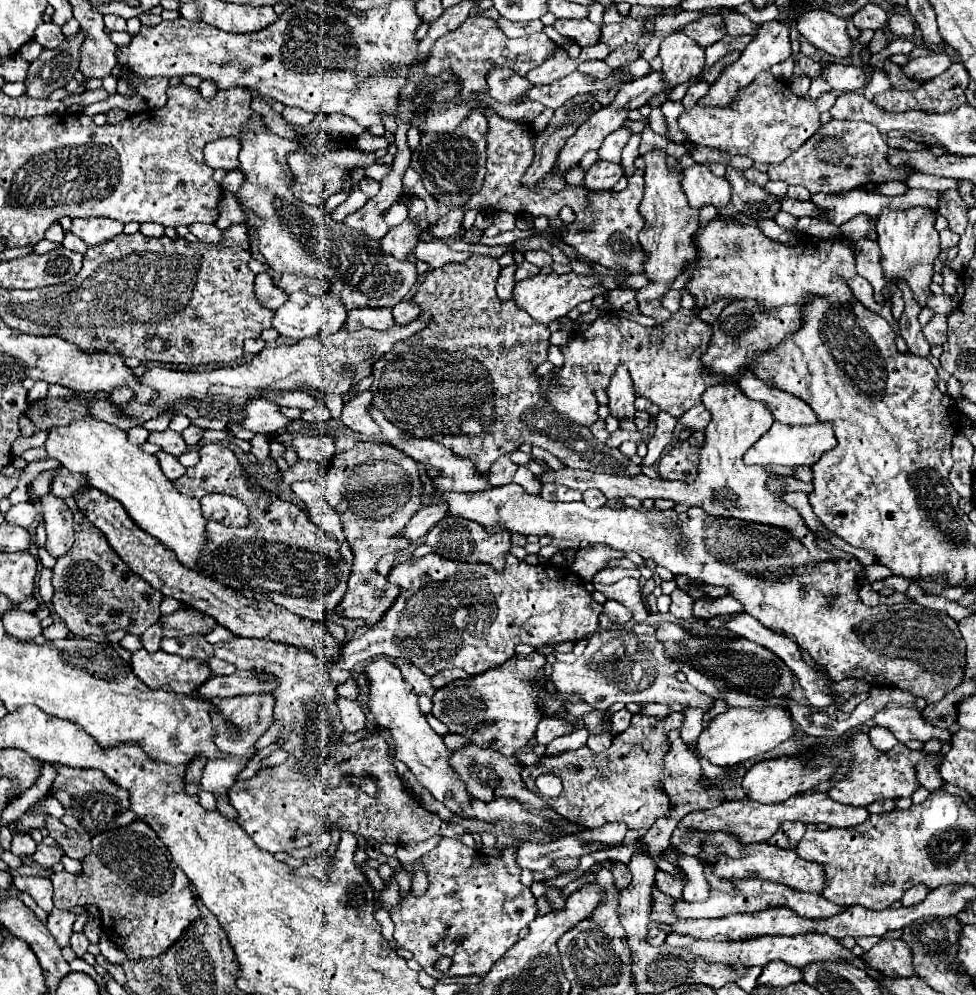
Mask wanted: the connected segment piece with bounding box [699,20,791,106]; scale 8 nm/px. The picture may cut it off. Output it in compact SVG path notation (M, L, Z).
M771 20L771 22L765 22L761 26L761 30L757 32L757 36L753 38L753 42L741 52L741 58L733 64L729 64L723 74L711 84L711 90L707 92L707 96L703 96L699 100L699 104L705 104L705 106L725 106L733 100L733 96L737 94L737 90L741 86L747 86L753 82L753 78L763 72L763 70L769 70L773 64L779 64L783 60L787 60L791 56L791 42L789 42L789 28L783 26L781 22L777 20Z

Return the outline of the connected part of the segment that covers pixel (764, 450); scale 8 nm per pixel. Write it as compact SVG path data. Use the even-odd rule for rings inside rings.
M773 422L769 432L765 432L751 448L745 452L745 464L781 464L781 466L811 466L815 464L823 452L835 448L837 440L829 424L817 422L817 426L789 426L781 422Z

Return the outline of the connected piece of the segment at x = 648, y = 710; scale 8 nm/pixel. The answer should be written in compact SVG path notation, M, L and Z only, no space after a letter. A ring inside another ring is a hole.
M641 704L641 714L651 716L655 720L663 720L671 714L671 708L663 706L663 704Z

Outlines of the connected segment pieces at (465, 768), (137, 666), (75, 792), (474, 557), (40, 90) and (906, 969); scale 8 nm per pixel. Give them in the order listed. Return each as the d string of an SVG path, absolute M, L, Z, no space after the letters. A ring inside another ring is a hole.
M467 744L467 746L461 746L459 752L451 750L449 766L465 782L465 788L469 790L471 796L475 796L479 800L485 800L485 802L493 800L495 796L511 796L511 798L521 800L523 804L529 804L531 810L541 812L547 820L557 822L557 812L551 810L545 804L545 800L541 800L539 796L535 796L533 792L529 792L525 788L525 784L521 782L521 764L519 764L519 760L515 756L503 756L503 754L495 752L495 750L479 748L477 744ZM457 760L459 760L459 768L457 768Z
M145 648L133 652L131 668L149 688L171 686L177 694L193 694L213 676L203 660L167 654L165 650L149 654Z
M51 764L51 766L57 770L57 776L51 786L51 794L67 810L65 816L61 818L61 822L67 828L73 828L79 834L95 836L105 830L131 824L137 818L129 810L127 790L113 784L101 770L79 770L79 768L69 768L69 766L61 766L61 764Z
M443 518L427 534L425 542L431 544L433 552L443 558L459 562L487 562L501 572L505 566L505 554L511 546L511 534L505 534L505 530L501 530L501 534L485 534L485 526L477 526L477 522L465 522L465 518Z
M79 32L73 40L63 42L61 48L43 50L37 60L31 62L27 74L27 96L31 98L47 98L53 90L65 88L65 84L73 78L79 66L79 46L85 40L85 34Z
M901 938L879 940L869 952L861 956L869 966L879 970L885 977L909 977L913 974L913 962L909 946Z

